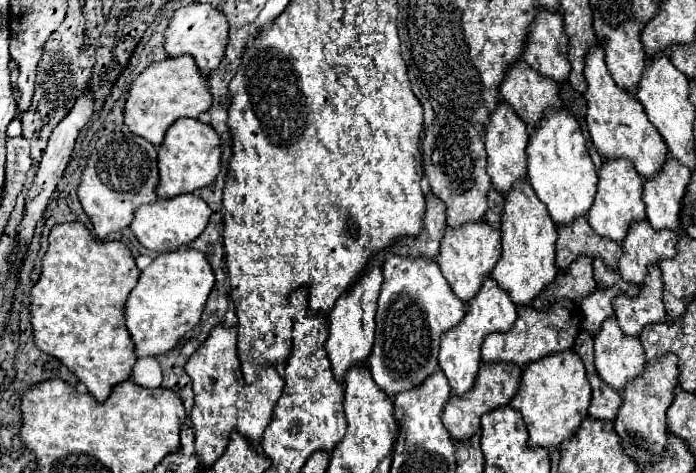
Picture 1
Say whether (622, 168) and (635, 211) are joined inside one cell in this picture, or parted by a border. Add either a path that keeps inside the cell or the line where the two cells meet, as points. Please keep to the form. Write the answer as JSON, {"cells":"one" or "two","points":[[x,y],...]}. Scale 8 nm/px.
{"cells":"one","points":[[622,204],[635,204]]}

